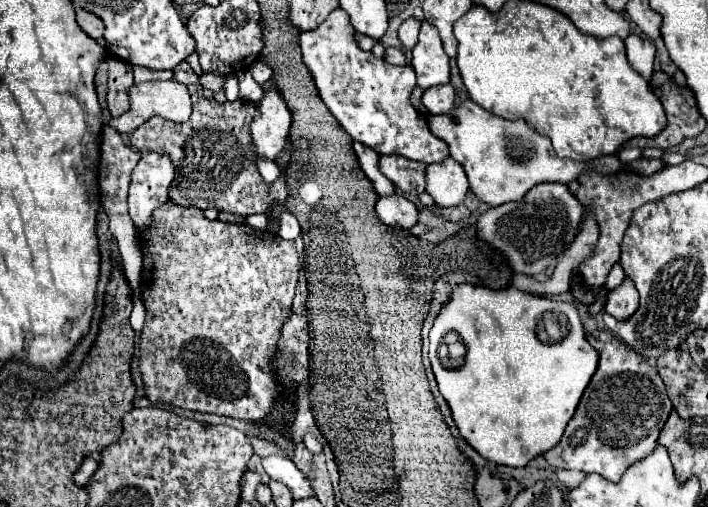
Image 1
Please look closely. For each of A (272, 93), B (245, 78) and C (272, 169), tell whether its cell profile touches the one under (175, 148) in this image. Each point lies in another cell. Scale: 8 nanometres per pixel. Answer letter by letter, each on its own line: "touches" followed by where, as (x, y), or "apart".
A: touches (250, 131)
B: touches (246, 100)
C: touches (261, 174)

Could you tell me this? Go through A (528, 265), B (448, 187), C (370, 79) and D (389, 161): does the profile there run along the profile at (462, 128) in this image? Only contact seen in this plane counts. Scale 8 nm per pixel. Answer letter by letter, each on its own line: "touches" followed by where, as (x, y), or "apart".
A: touches (529, 190)
B: touches (462, 169)
C: touches (436, 137)
D: apart

